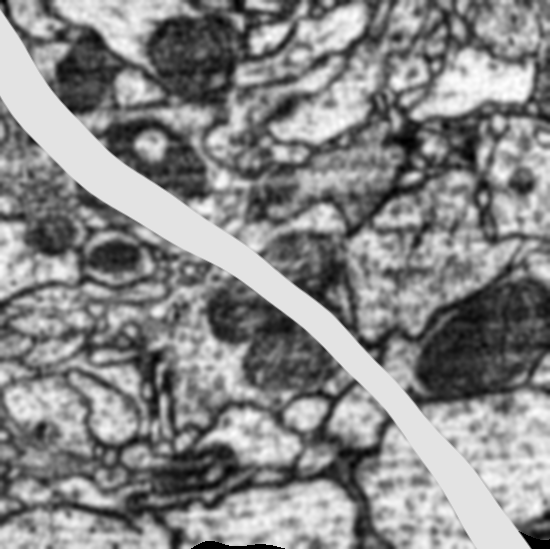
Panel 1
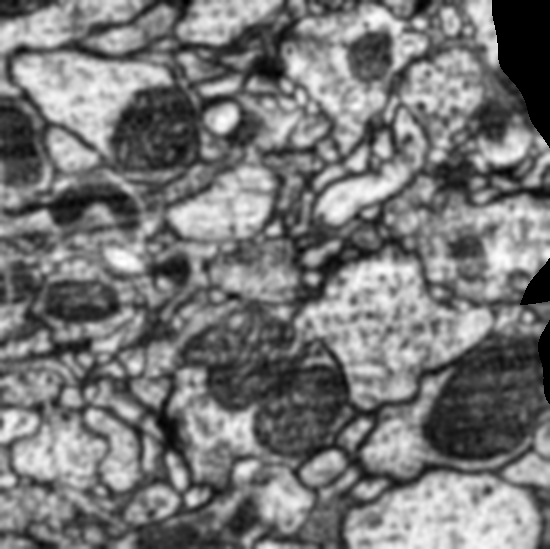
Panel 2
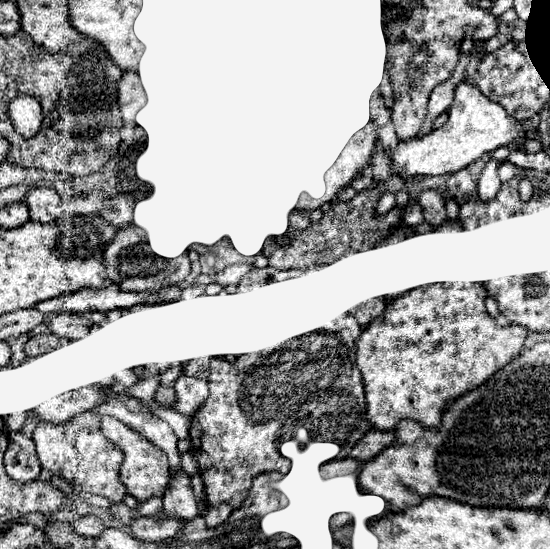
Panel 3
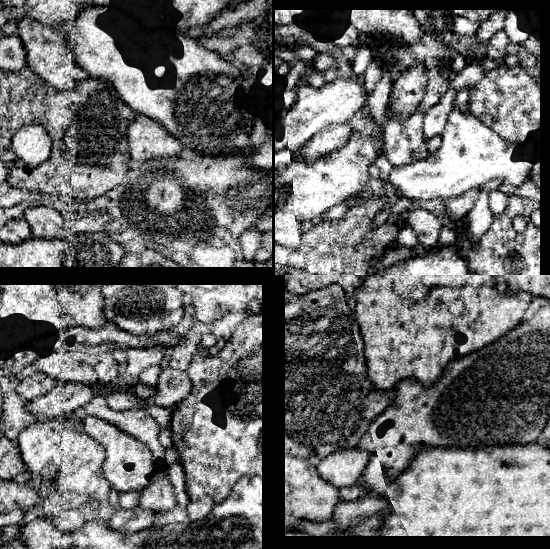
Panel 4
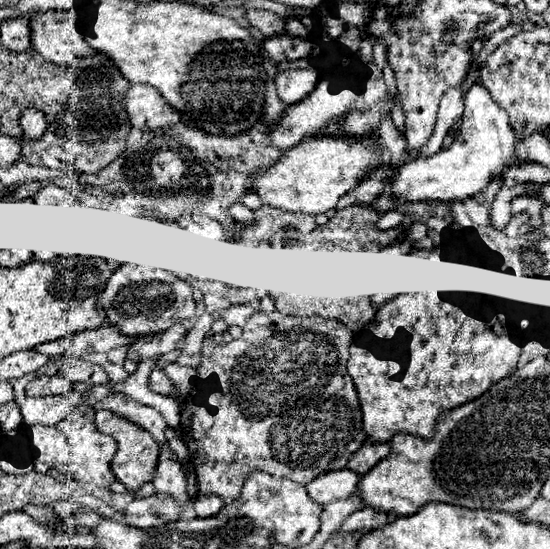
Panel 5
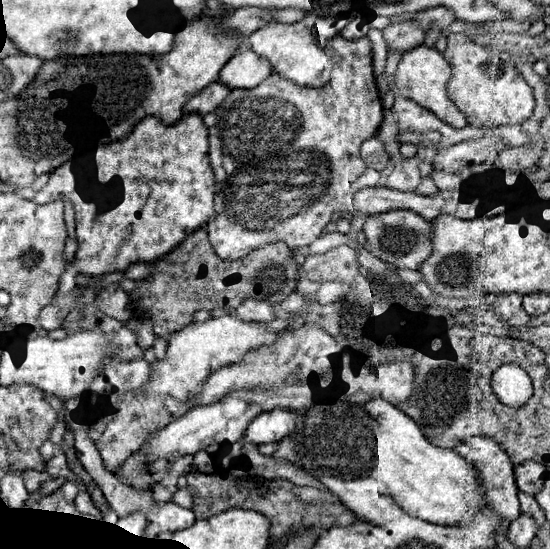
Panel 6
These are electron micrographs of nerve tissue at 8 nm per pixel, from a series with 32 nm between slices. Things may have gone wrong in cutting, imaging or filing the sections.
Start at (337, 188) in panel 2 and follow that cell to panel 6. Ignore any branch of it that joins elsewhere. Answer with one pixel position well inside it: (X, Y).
(63, 367)

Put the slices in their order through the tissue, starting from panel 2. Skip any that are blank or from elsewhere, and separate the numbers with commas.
2, 5, 3, 4, 1, 6

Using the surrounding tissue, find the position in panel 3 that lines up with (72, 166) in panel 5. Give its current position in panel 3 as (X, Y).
(66, 167)

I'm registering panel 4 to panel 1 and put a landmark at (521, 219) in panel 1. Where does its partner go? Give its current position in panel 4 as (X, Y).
(531, 278)

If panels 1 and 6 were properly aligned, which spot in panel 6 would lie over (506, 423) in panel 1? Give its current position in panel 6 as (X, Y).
(69, 20)

